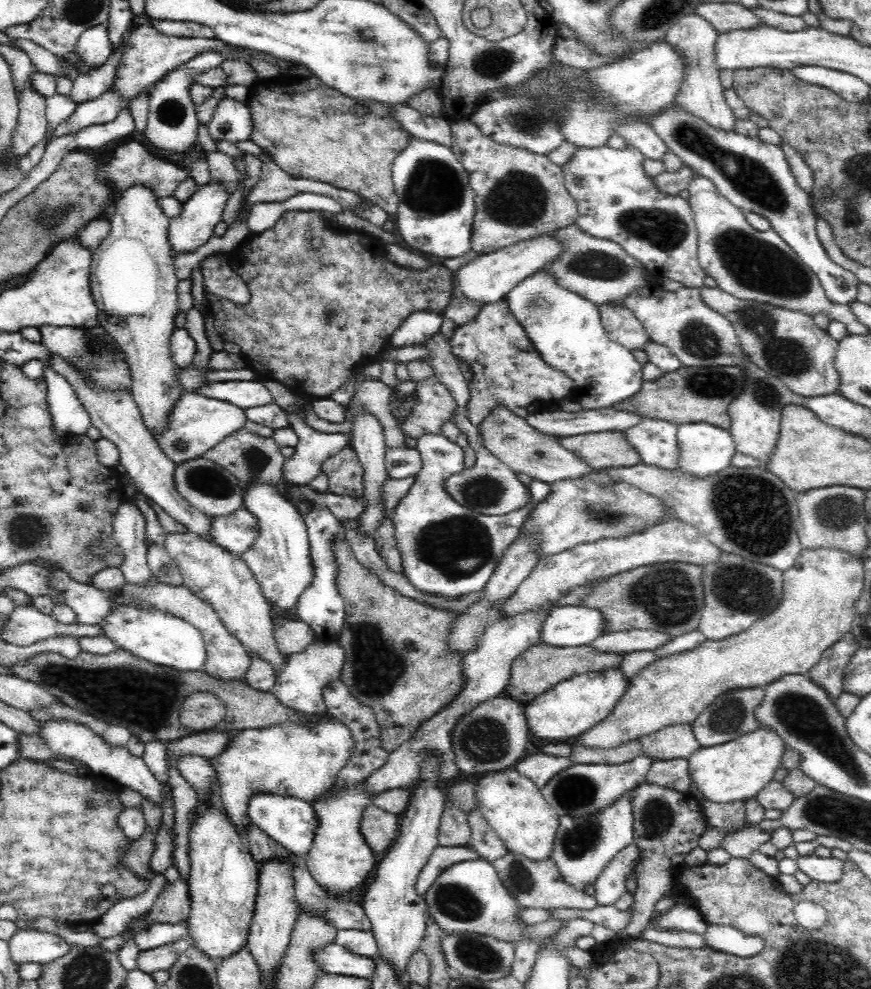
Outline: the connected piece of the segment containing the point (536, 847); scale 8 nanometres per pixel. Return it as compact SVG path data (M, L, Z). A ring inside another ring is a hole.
M513 768L485 774L478 780L475 800L478 801L478 810L503 840L509 852L526 855L535 861L550 859L560 817L546 803L533 780Z

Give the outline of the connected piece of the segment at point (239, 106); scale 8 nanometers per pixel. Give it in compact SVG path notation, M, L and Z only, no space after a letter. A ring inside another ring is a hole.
M226 94L214 108L210 120L206 124L213 140L249 140L253 131L253 119L248 100L240 102L230 94Z

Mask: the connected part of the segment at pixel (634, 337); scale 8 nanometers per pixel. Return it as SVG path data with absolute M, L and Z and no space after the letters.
M610 304L600 306L600 317L602 318L602 325L606 331L606 335L609 336L611 341L620 343L625 349L628 350L645 350L647 342L650 341L650 337L646 332L646 329L642 327L642 324L636 319L636 316L628 309L620 304Z

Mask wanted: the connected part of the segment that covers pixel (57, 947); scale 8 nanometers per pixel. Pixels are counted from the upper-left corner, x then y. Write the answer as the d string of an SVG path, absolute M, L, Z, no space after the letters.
M30 927L17 928L8 940L10 958L17 966L28 962L50 963L70 949L62 938Z

